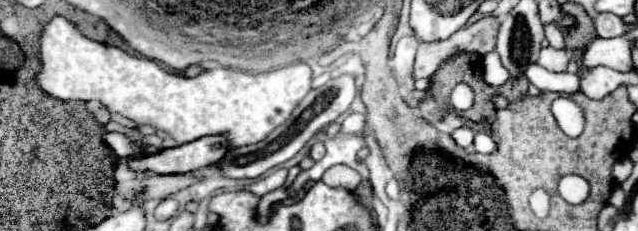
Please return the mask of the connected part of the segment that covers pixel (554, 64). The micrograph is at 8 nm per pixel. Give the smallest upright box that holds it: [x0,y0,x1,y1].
[537,45,573,71]

